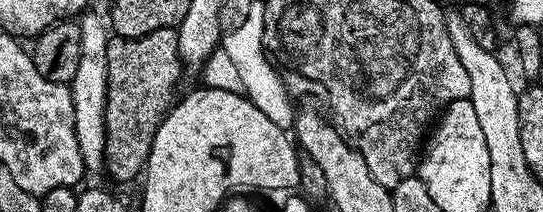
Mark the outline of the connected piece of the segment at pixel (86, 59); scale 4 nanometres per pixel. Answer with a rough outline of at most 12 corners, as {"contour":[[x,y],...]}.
{"contour":[[84,16],[69,82],[88,174],[105,169],[109,29]]}

